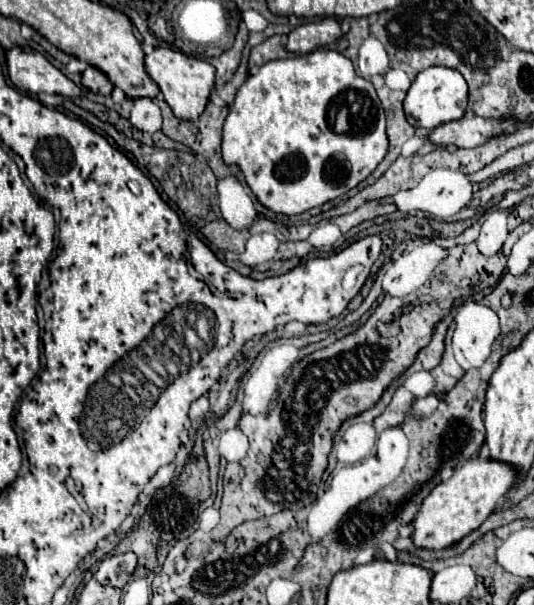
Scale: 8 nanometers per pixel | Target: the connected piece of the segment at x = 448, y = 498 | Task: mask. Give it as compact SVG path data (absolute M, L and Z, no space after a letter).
M480 454L460 464L452 478L446 482L440 482L424 500L420 512L414 518L414 544L422 548L446 548L458 540L462 540L466 534L476 530L500 504L500 500L508 494L508 490L514 486L518 478L516 468L512 464L504 464L502 460L482 458Z

